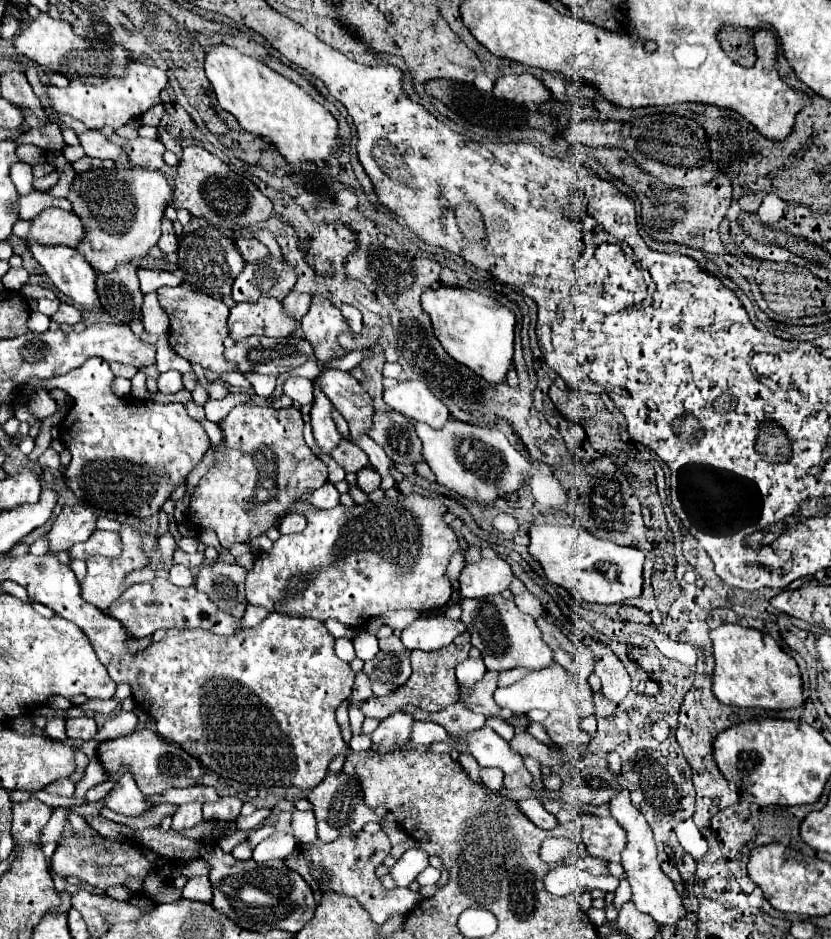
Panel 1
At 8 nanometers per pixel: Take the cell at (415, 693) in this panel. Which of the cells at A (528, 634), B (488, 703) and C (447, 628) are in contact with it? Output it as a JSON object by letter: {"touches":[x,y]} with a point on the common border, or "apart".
{"A":{"touches":[470,637]},"B":{"touches":[457,691]},"C":{"touches":[441,647]}}

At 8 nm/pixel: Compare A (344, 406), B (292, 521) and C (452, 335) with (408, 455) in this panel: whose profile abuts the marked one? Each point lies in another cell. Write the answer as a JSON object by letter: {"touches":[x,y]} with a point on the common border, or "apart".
{"A":{"touches":[371,422]},"B":"apart","C":"apart"}

